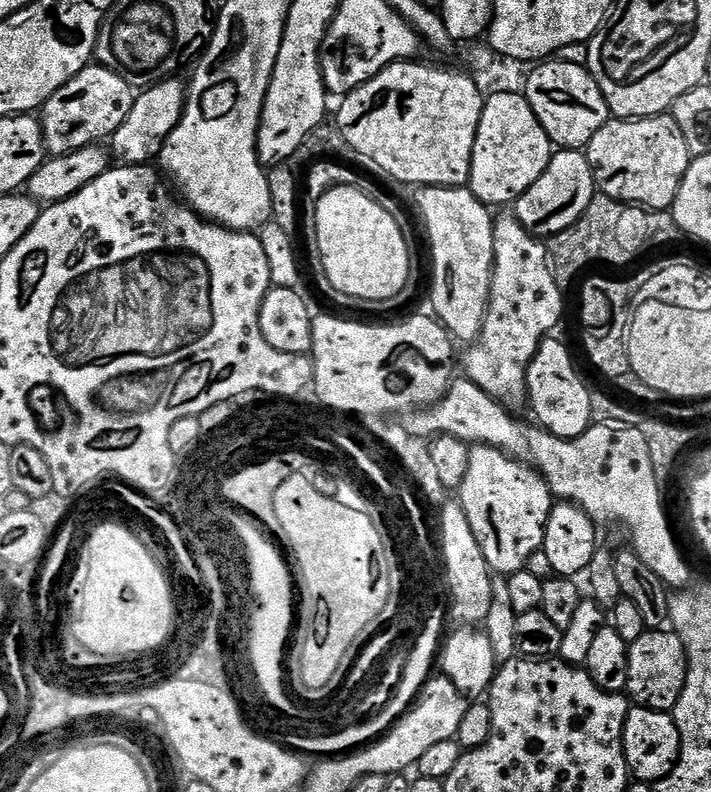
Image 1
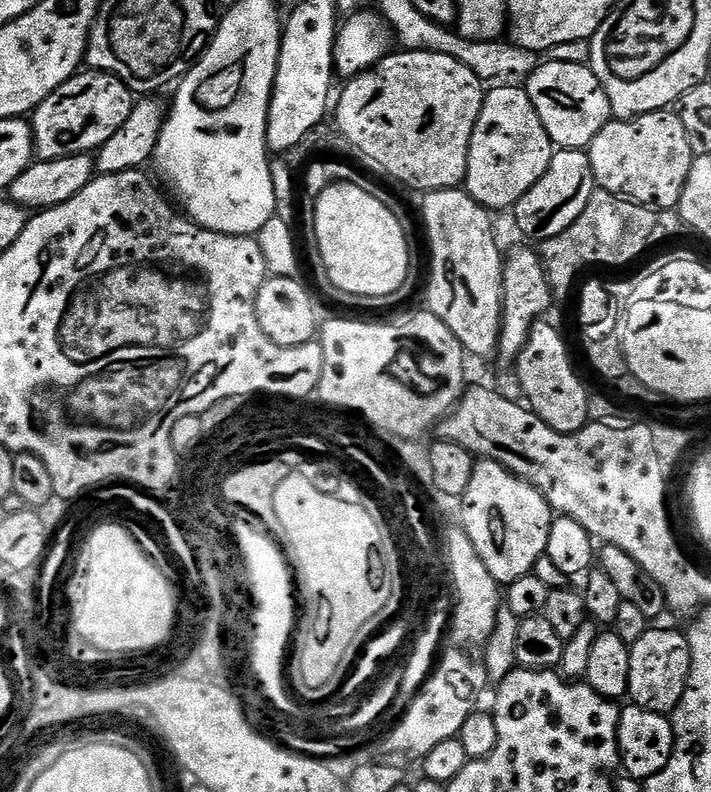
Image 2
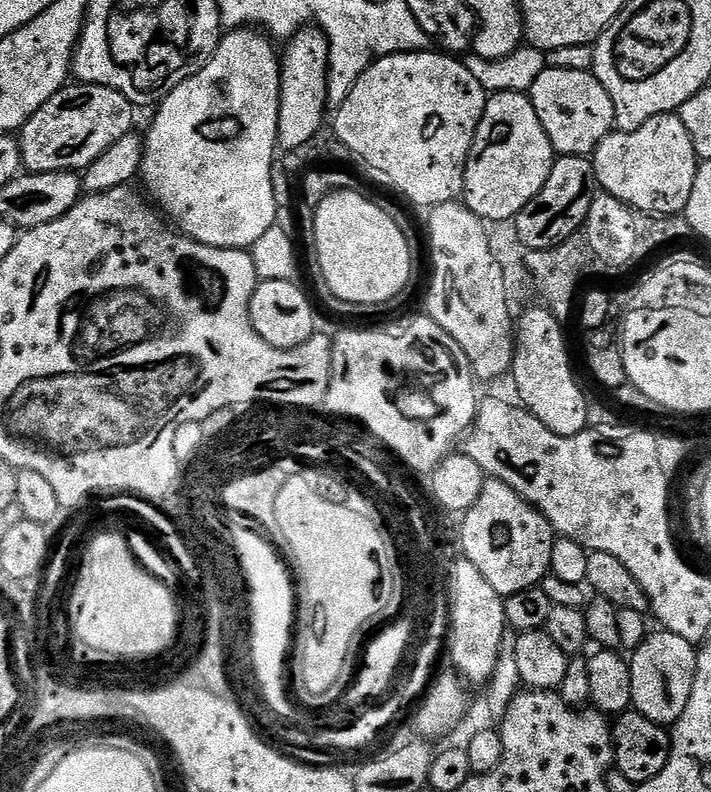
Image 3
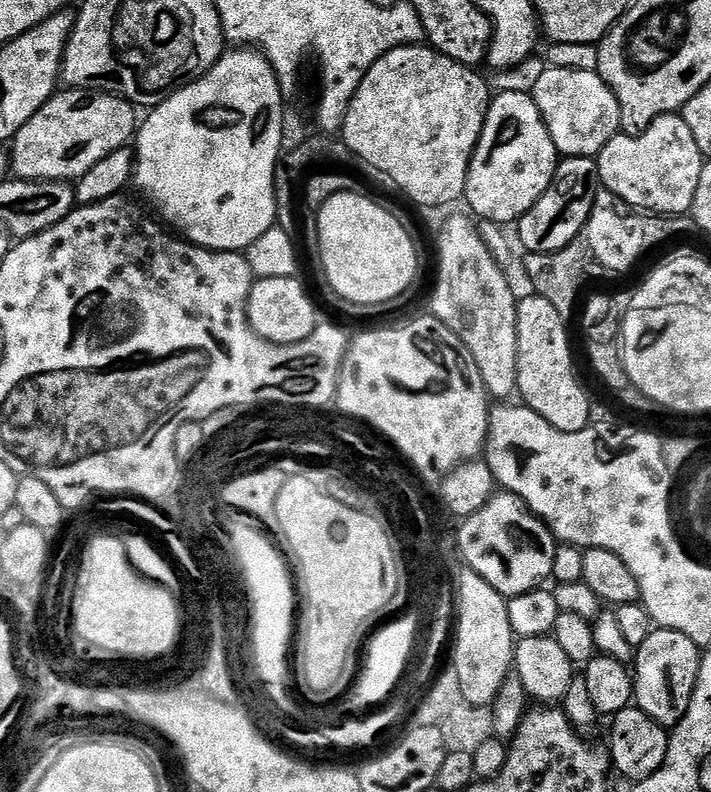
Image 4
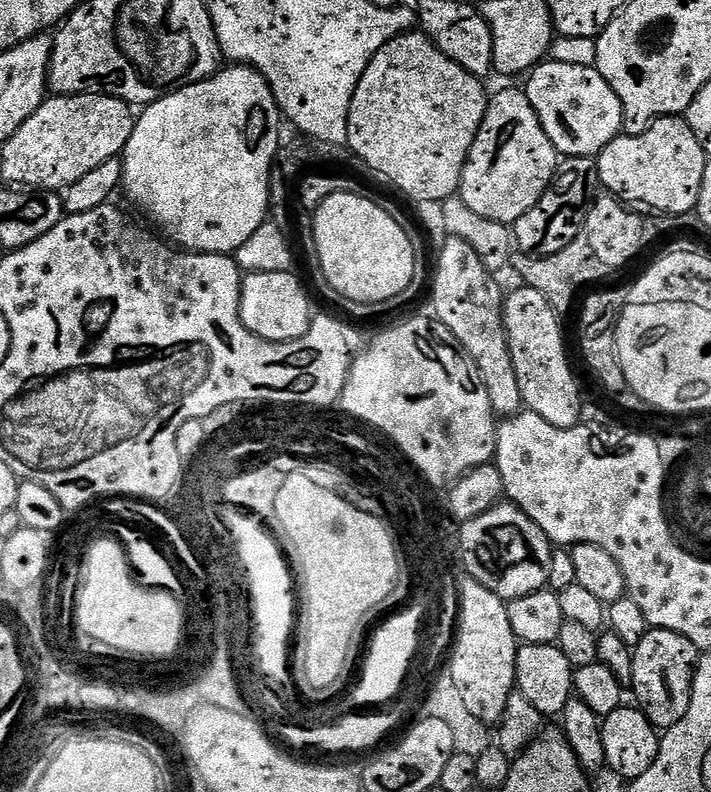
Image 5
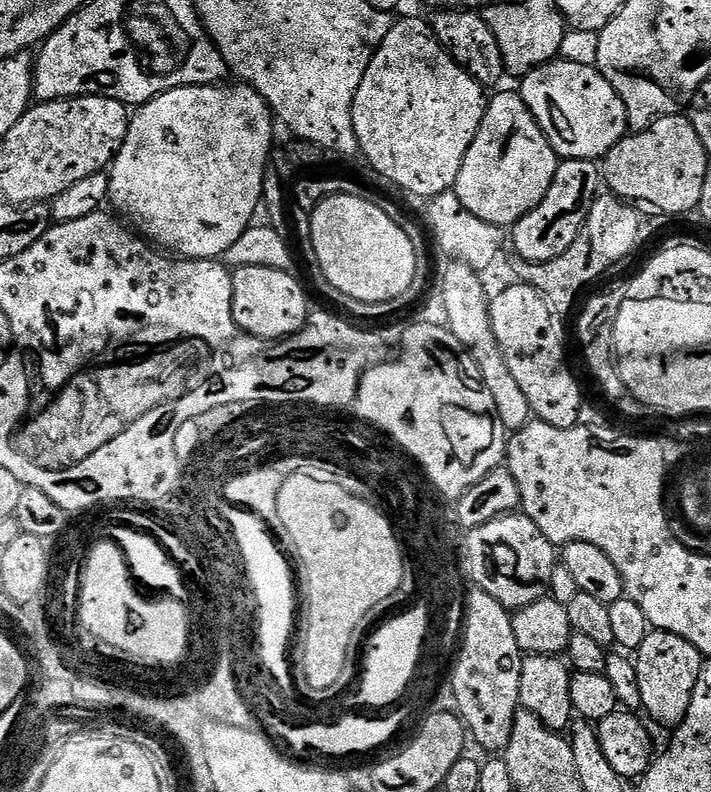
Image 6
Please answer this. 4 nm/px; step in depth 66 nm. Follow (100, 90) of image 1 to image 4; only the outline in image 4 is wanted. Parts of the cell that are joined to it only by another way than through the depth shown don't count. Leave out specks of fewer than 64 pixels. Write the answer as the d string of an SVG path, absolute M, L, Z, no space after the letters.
M68 88L57 91L48 101L18 130L10 141L10 172L18 180L63 180L75 182L85 176L102 158L111 152L125 147L138 131L137 109L123 96L87 88Z

